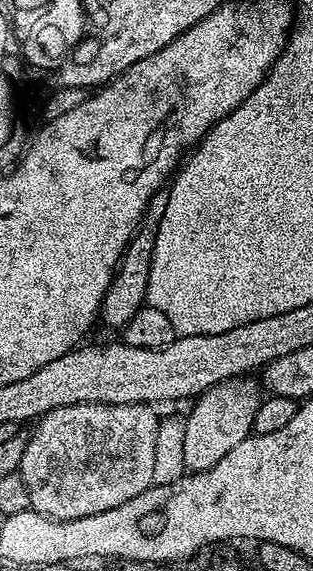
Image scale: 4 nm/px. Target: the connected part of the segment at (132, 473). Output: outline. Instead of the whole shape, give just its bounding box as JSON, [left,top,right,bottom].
[18,403,160,519]

